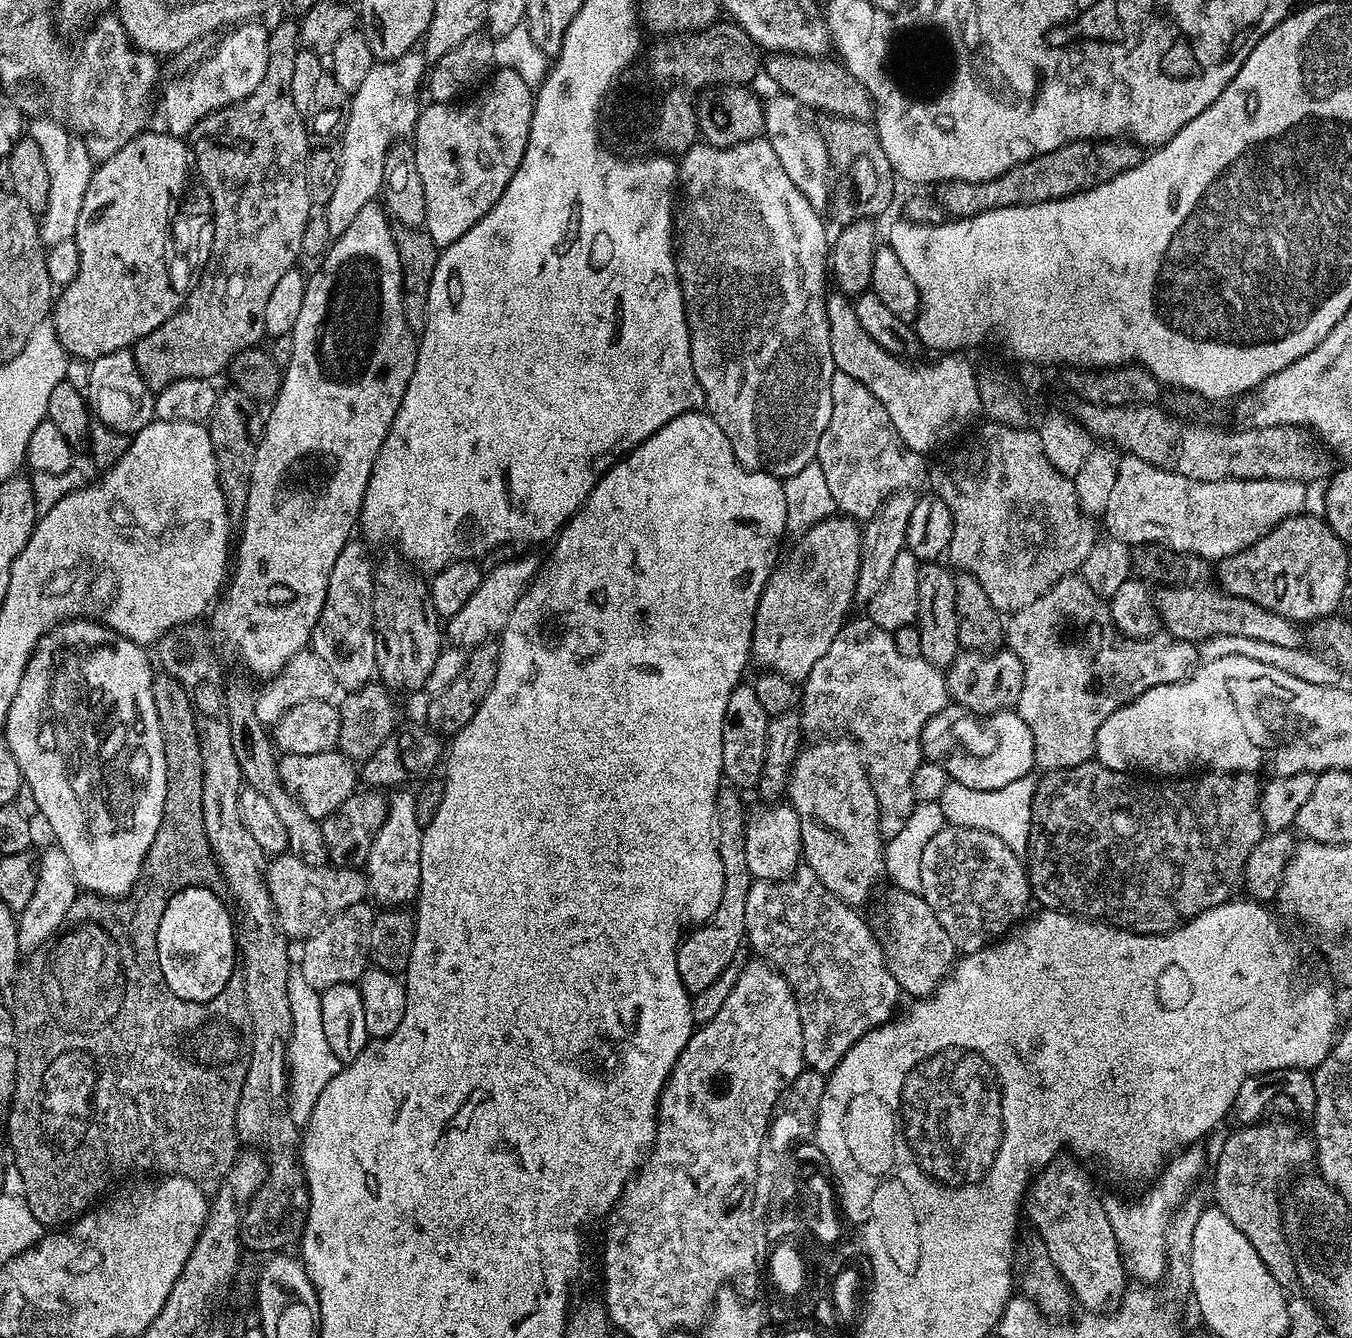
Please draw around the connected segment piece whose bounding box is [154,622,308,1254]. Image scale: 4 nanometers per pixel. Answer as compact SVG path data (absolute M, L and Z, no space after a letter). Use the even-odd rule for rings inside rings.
M193 622L174 628L166 633L154 648L155 659L160 659L159 667L165 673L178 680L191 693L195 710L203 719L199 721L199 739L202 756L202 822L206 826L206 838L212 847L212 855L216 858L216 865L224 876L227 891L232 891L231 903L236 903L238 913L238 956L242 961L242 975L244 977L244 993L248 999L247 1019L252 1020L252 1053L246 1070L246 1082L242 1086L242 1094L238 1098L237 1134L245 1145L259 1150L268 1163L268 1174L264 1177L264 1185L247 1201L240 1217L240 1243L245 1249L263 1254L276 1254L281 1250L288 1250L291 1246L299 1245L304 1234L306 1218L308 1217L308 1183L304 1181L304 1165L300 1163L300 1145L302 1132L290 1118L288 1109L288 1039L292 1033L292 1019L290 1018L290 994L288 993L288 944L289 937L284 935L276 919L276 907L272 905L268 878L266 875L266 854L254 842L250 830L240 818L240 790L242 777L238 758L234 758L234 742L230 742L228 721L224 718L215 720L212 716L220 716L222 712L222 683L220 684L220 670L216 660L212 657L213 645L207 631L200 629L199 623Z

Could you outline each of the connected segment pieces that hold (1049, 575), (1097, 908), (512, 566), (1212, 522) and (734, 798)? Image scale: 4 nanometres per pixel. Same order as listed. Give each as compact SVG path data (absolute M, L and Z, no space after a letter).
M991 422L980 425L973 440L942 457L929 472L927 469L926 480L928 476L931 491L950 506L954 530L946 553L947 563L978 578L993 606L1002 614L1011 614L1022 610L1022 606L1030 606L1034 598L1042 598L1062 578L1079 573L1086 554L1096 545L1098 533L1092 525L1095 523L1078 506L1072 480L1050 466L1050 458L1042 450L1039 431Z
M1089 762L1087 764L1079 764L1073 768L1048 770L1045 771L1043 775L1044 777L1042 775L1039 777L1036 785L1036 793L1032 799L1032 821L1030 822L1030 838L1028 839L1028 850L1026 853L1026 871L1028 874L1028 887L1030 889L1031 899L1035 901L1036 904L1037 902L1040 903L1039 907L1044 910L1063 910L1086 920L1111 924L1114 928L1125 928L1128 932L1141 932L1143 936L1159 936L1161 932L1171 932L1173 928L1180 927L1180 925L1185 924L1187 920L1193 920L1195 916L1202 914L1206 910L1210 910L1214 906L1226 904L1237 895L1238 889L1241 887L1244 878L1246 858L1250 858L1254 846L1258 846L1258 842L1266 834L1264 819L1260 813L1260 793L1262 791L1262 784L1261 781L1256 781L1259 779L1251 772L1213 772L1208 770L1203 774L1197 775L1200 776L1197 780L1176 778L1171 782L1153 782L1151 779L1137 778L1135 775L1126 772L1115 772L1099 762Z
M520 556L517 560L508 560L500 564L492 573L481 579L478 590L470 597L470 602L458 610L458 614L450 617L446 624L446 636L453 645L460 649L471 650L478 644L485 644L497 634L504 631L506 622L522 594L527 590L528 585L538 575L538 564L532 556Z
M1120 456L1118 466L1118 479L1114 482L1114 490L1110 493L1110 506L1106 506L1102 517L1102 523L1108 527L1107 535L1113 540L1121 540L1129 546L1142 543L1160 543L1166 547L1172 547L1176 551L1189 552L1190 554L1201 556L1202 559L1211 562L1225 560L1227 556L1238 554L1243 548L1249 548L1258 538L1262 538L1271 528L1278 526L1286 518L1299 516L1305 511L1304 503L1308 500L1308 492L1305 481L1302 480L1223 480L1222 482L1198 482L1194 478L1182 478L1182 474L1174 474L1170 470L1162 470L1158 466L1150 466L1150 462L1142 462L1142 458Z
M731 786L721 787L716 796L716 849L722 858L722 899L718 910L704 924L695 929L692 937L681 939L676 950L678 978L689 994L706 990L726 969L733 967L732 959L746 940L746 898L750 894L753 878L746 866L746 807L740 801L741 793Z

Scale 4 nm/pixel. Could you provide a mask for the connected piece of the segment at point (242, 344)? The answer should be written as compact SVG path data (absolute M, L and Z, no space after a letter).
M294 19L284 20L275 29L269 31L269 62L266 63L266 74L262 77L262 82L258 84L258 88L245 100L239 101L234 105L228 105L225 108L218 109L216 112L209 113L208 116L202 117L190 133L190 152L194 157L194 168L200 171L200 176L204 179L204 184L208 187L207 199L212 206L212 252L206 257L202 264L202 271L199 273L198 279L193 283L192 290L188 297L181 303L179 309L166 322L162 322L162 326L158 326L158 330L154 330L150 334L146 334L146 338L142 338L134 346L134 355L136 357L136 365L140 371L141 378L146 382L146 386L152 389L153 393L160 393L164 388L170 386L171 383L178 382L179 379L204 379L216 378L216 375L223 373L228 368L232 359L247 348L259 345L260 339L265 339L264 323L266 322L266 301L270 299L270 293L274 290L274 286L282 278L282 274L286 274L291 268L297 267L298 261L301 259L302 253L302 234L307 230L311 212L314 211L314 205L310 198L310 190L306 190L306 166L308 165L308 153L310 151L310 133L305 117L297 110L292 101L290 94L290 81L294 78L294 58L298 58L298 54L302 51L300 43L300 25Z

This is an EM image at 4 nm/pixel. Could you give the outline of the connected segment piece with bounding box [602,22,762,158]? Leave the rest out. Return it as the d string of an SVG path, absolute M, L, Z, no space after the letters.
M735 22L724 23L711 24L700 32L672 34L657 39L660 41L649 52L647 49L639 62L621 72L602 112L603 119L608 119L607 139L609 136L618 147L629 148L632 154L671 154L680 158L691 150L698 142L696 101L700 93L718 84L751 85L751 80L762 72L762 52L750 34L746 34L746 30L742 30Z

